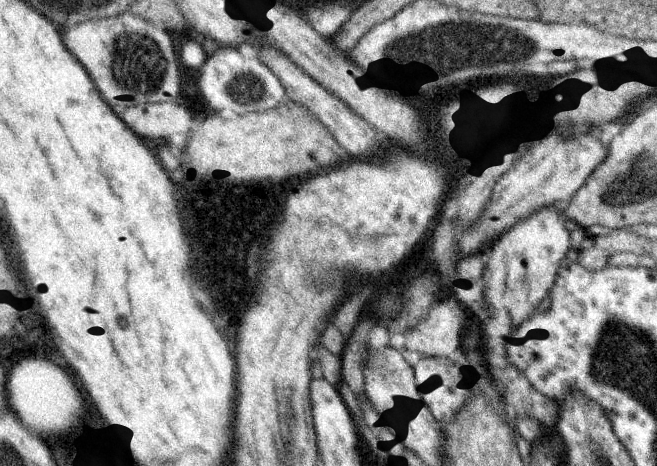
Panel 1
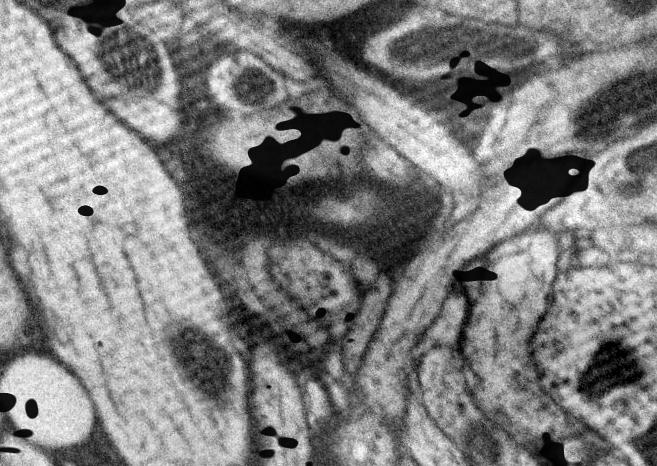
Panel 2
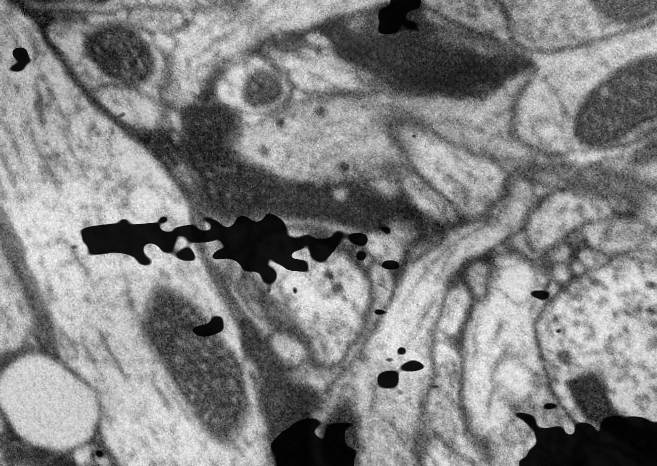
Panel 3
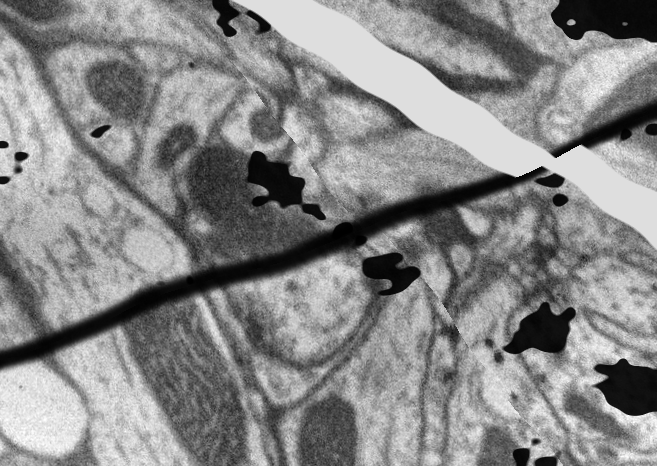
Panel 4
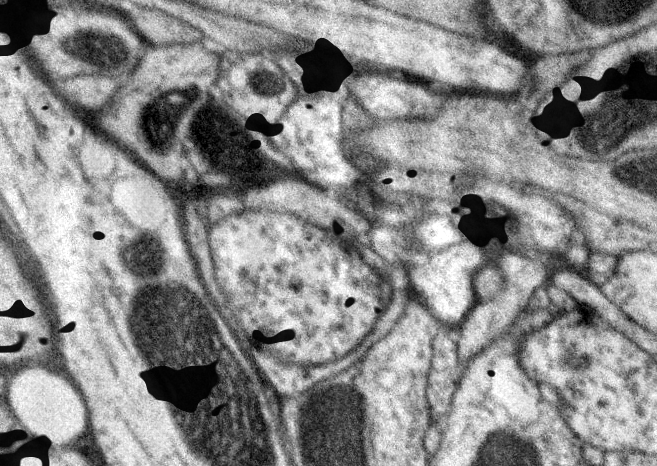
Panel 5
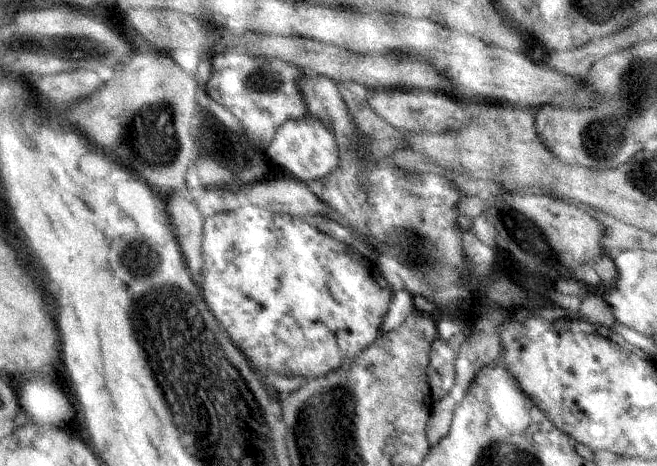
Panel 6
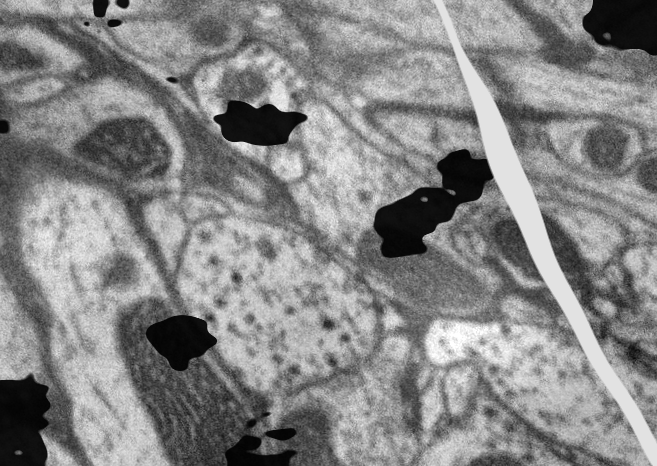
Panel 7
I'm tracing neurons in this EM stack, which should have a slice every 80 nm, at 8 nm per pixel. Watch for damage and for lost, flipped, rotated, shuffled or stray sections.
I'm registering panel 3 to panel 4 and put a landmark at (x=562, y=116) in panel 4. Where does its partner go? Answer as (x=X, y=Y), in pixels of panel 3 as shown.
(x=551, y=115)

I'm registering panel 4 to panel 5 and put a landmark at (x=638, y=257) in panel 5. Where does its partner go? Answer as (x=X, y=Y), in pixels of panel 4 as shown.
(x=610, y=257)

